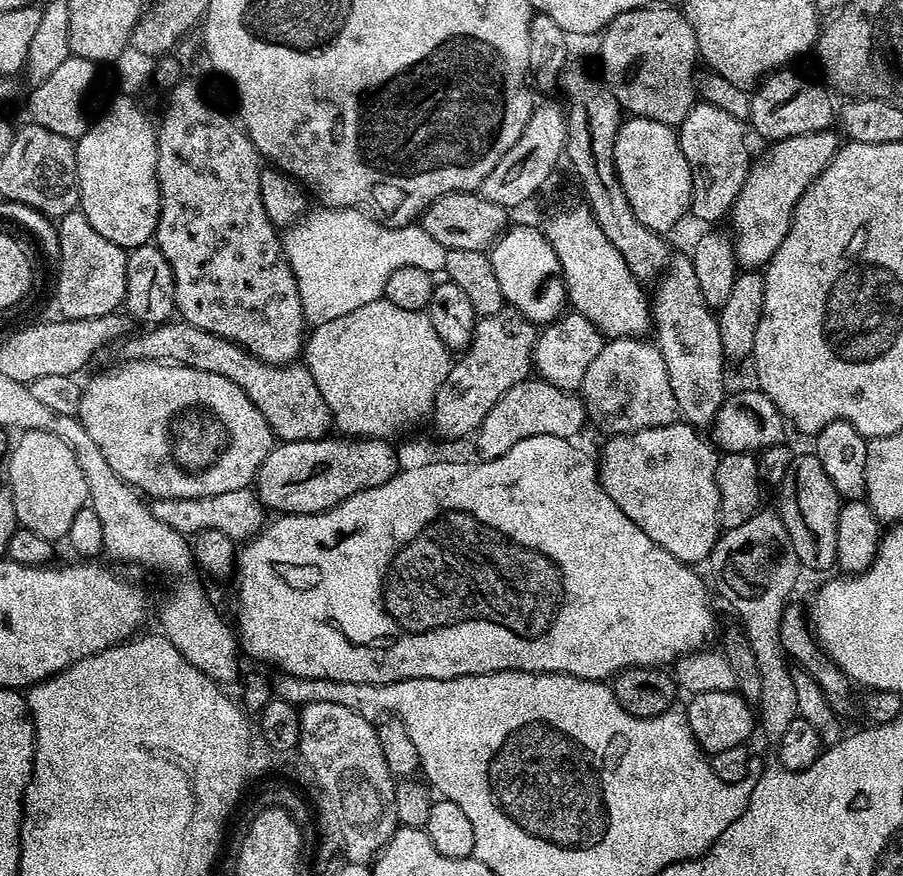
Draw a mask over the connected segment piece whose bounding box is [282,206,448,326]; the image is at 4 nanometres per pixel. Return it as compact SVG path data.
M316 206L312 210L282 236L284 258L298 282L304 319L309 325L334 322L334 318L342 318L342 314L350 314L366 302L381 299L390 274L402 270L402 266L418 266L418 270L433 274L444 271L448 249L426 234L419 223L391 228L358 208Z

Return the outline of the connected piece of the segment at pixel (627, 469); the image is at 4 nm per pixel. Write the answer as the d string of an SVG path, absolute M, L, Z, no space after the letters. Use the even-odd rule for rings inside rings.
M677 422L638 430L627 436L612 436L604 453L598 456L600 484L614 498L618 510L634 522L662 550L674 554L682 563L699 565L699 560L707 561L716 545L716 538L722 531L720 523L720 495L716 485L716 461L718 452L707 439L699 436L697 429L687 422Z

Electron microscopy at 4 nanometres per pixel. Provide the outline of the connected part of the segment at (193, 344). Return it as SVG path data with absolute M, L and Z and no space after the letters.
M165 322L138 332L125 336L119 345L121 361L159 360L185 364L210 374L222 374L234 382L234 386L238 386L238 390L242 390L242 394L246 394L254 406L258 406L277 441L322 440L331 433L328 431L333 431L330 406L326 406L326 398L322 398L318 382L314 382L310 370L303 363L267 364L242 346L183 322Z

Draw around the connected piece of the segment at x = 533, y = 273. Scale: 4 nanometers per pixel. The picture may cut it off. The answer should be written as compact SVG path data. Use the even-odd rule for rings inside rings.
M520 224L509 227L497 239L490 249L494 274L502 285L505 305L509 308L517 308L525 318L531 320L537 326L547 326L557 319L565 311L566 293L564 291L564 275L562 266L558 262L558 254L550 246L543 231L539 227L531 228L528 224Z

